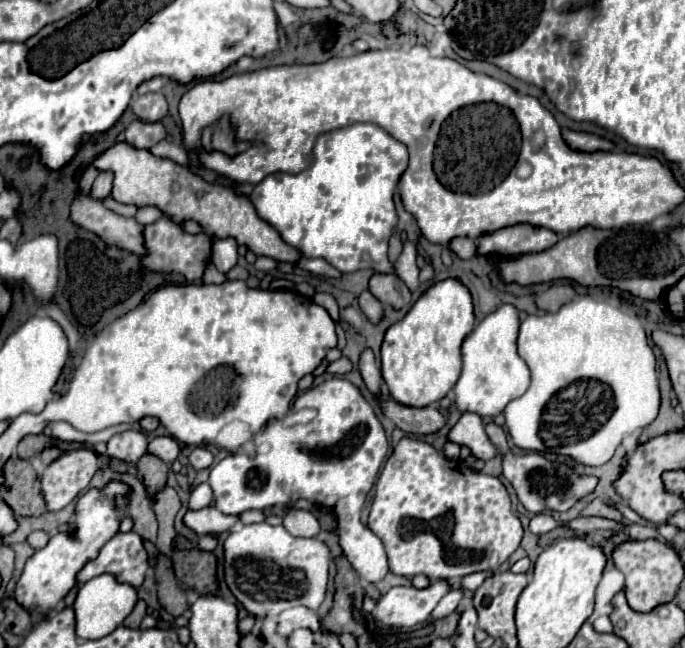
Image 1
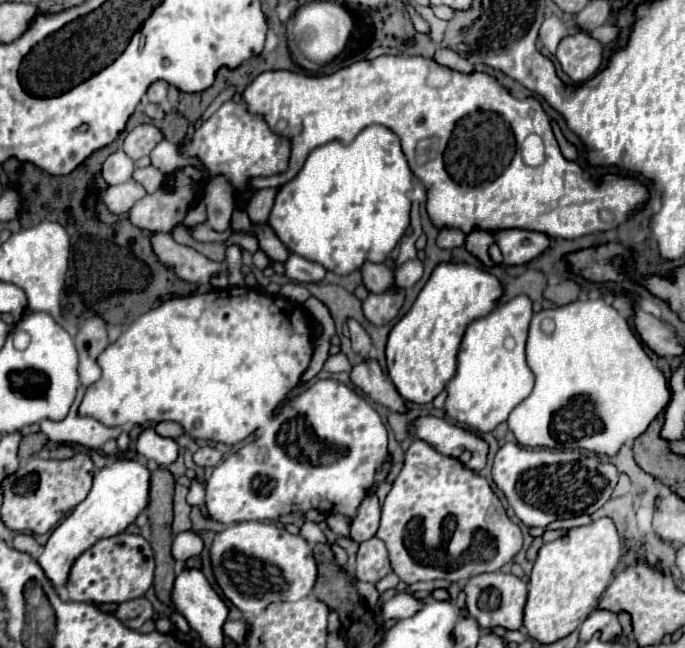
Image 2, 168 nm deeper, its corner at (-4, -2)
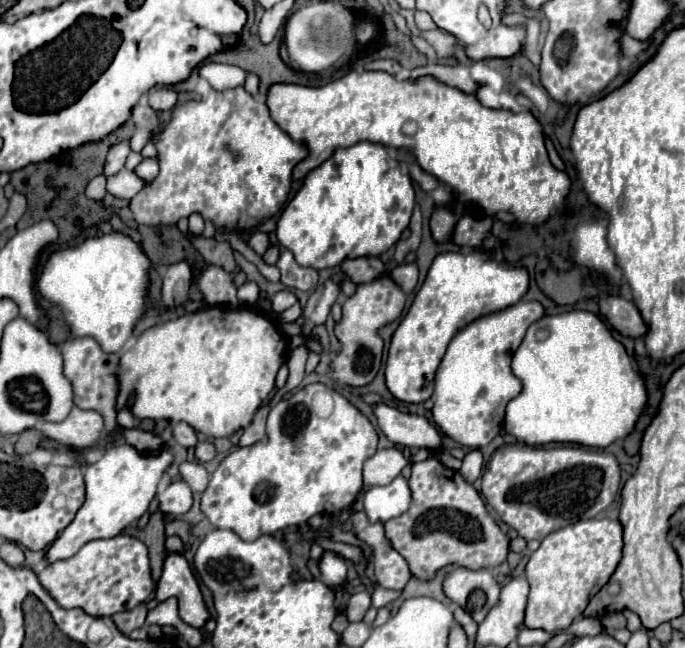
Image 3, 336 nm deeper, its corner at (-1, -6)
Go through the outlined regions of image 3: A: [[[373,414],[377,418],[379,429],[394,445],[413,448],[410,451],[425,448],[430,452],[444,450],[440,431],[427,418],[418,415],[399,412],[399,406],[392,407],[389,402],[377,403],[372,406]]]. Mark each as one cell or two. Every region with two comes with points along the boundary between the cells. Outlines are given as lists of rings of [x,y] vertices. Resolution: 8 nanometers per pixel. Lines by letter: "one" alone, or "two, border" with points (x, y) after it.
A: one

